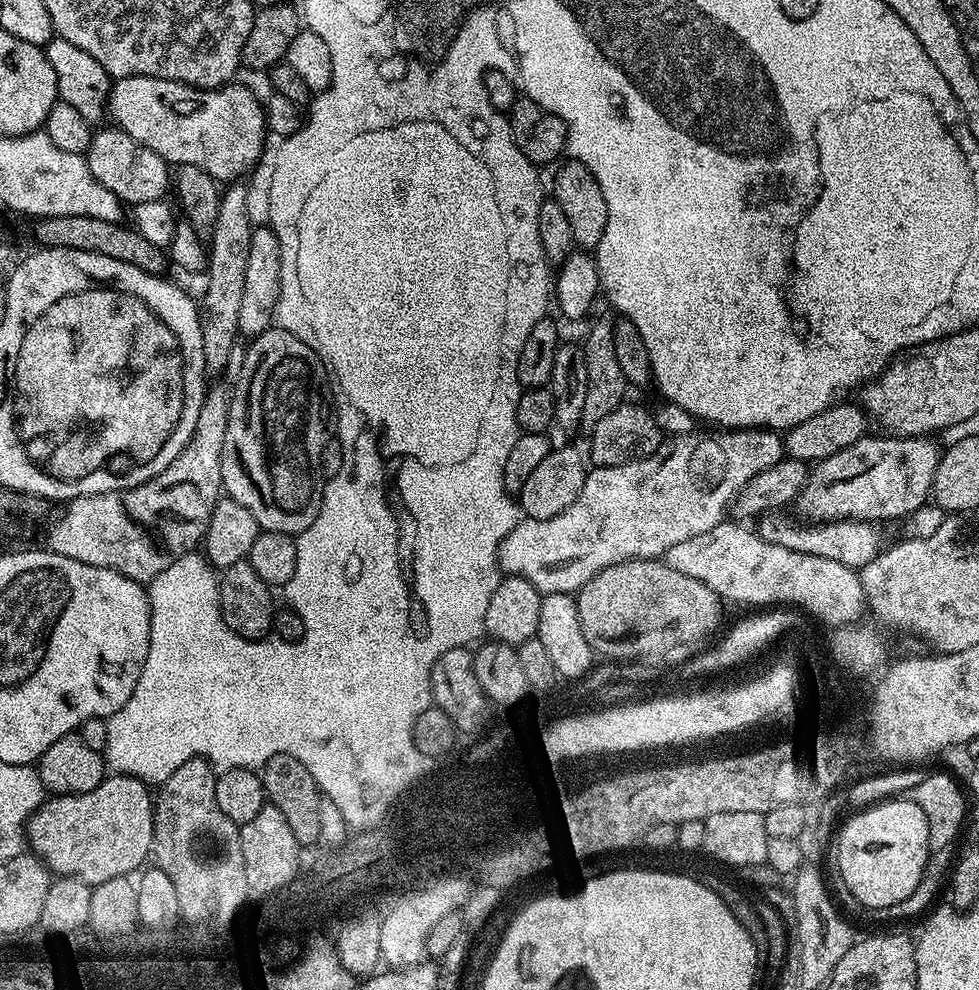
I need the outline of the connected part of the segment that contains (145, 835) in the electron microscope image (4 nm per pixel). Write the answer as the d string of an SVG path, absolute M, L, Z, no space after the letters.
M108 774L89 792L45 799L28 820L26 844L43 860L49 873L60 878L83 880L95 886L109 878L131 877L145 867L144 859L148 860L152 852L153 805L154 796L149 785L133 776Z

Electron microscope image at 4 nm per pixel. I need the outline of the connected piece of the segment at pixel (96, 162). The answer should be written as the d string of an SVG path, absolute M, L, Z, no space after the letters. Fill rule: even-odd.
M104 126L93 135L86 153L90 174L125 205L163 200L170 192L170 166L154 150L134 142L115 126ZM101 131L101 132L100 132ZM168 192L168 193L167 193Z

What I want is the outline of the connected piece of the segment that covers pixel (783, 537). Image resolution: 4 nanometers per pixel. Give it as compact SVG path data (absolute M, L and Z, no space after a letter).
M775 510L759 517L758 535L761 539L778 546L786 546L790 550L798 550L802 554L818 554L822 558L834 558L834 562L842 562L857 570L866 562L884 551L886 541L879 523L870 520L829 520L827 522L808 522L805 528L795 528L792 520L783 511Z

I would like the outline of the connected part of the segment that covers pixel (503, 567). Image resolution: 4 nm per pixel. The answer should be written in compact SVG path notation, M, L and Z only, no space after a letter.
M770 428L708 430L708 433L704 433L703 430L697 430L689 432L686 436L673 436L665 439L661 443L660 449L652 456L644 456L640 460L631 460L625 464L610 466L609 468L593 467L587 473L581 492L568 509L562 510L556 517L546 518L545 521L525 518L521 520L518 526L514 526L514 530L510 530L510 534L506 534L506 538L500 544L499 571L510 576L526 578L526 582L533 584L541 594L550 592L575 594L579 592L582 585L590 582L590 578L594 578L599 572L606 570L606 566L614 566L623 560L654 560L663 557L670 546L678 546L678 542L686 542L686 538L694 538L698 534L706 534L706 530L725 523L727 516L724 515L730 512L736 497L750 482L750 478L754 478L754 474L762 474L762 470L774 466L780 460L785 459L785 456L784 441L781 433Z

